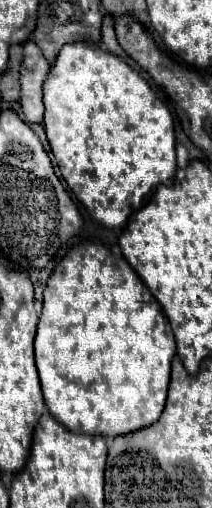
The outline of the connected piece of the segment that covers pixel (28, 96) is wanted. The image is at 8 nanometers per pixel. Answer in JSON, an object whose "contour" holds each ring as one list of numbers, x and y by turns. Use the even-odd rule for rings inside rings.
{"contour":[[33,40,25,42,25,58,21,66,21,108,31,124,43,122,43,82,51,66]]}

